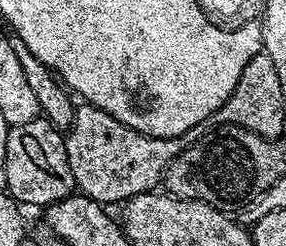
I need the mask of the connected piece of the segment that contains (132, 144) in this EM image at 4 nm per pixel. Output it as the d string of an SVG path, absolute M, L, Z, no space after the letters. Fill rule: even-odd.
M83 102L76 107L73 122L70 128L66 129L65 154L69 158L69 170L73 170L76 189L82 195L88 196L102 206L110 206L109 204L119 206L137 194L156 191L163 179L163 171L171 165L171 160L180 156L191 144L196 144L199 137L200 133L195 130L173 138L157 138L141 134L125 126L125 122L117 122L113 114L105 114L105 110Z

